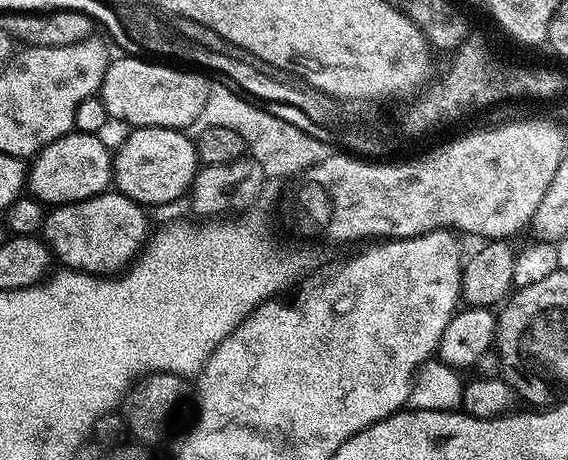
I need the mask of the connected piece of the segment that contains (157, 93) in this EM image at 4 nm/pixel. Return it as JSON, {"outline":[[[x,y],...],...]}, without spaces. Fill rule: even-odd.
{"outline":[[[126,54],[122,58],[123,60],[111,59],[100,89],[111,121],[123,120],[126,126],[135,128],[186,130],[200,117],[200,112],[208,101],[211,86],[211,81],[205,80],[201,71],[185,72],[182,68],[173,68],[170,65],[173,63],[140,60],[137,55]]]}

